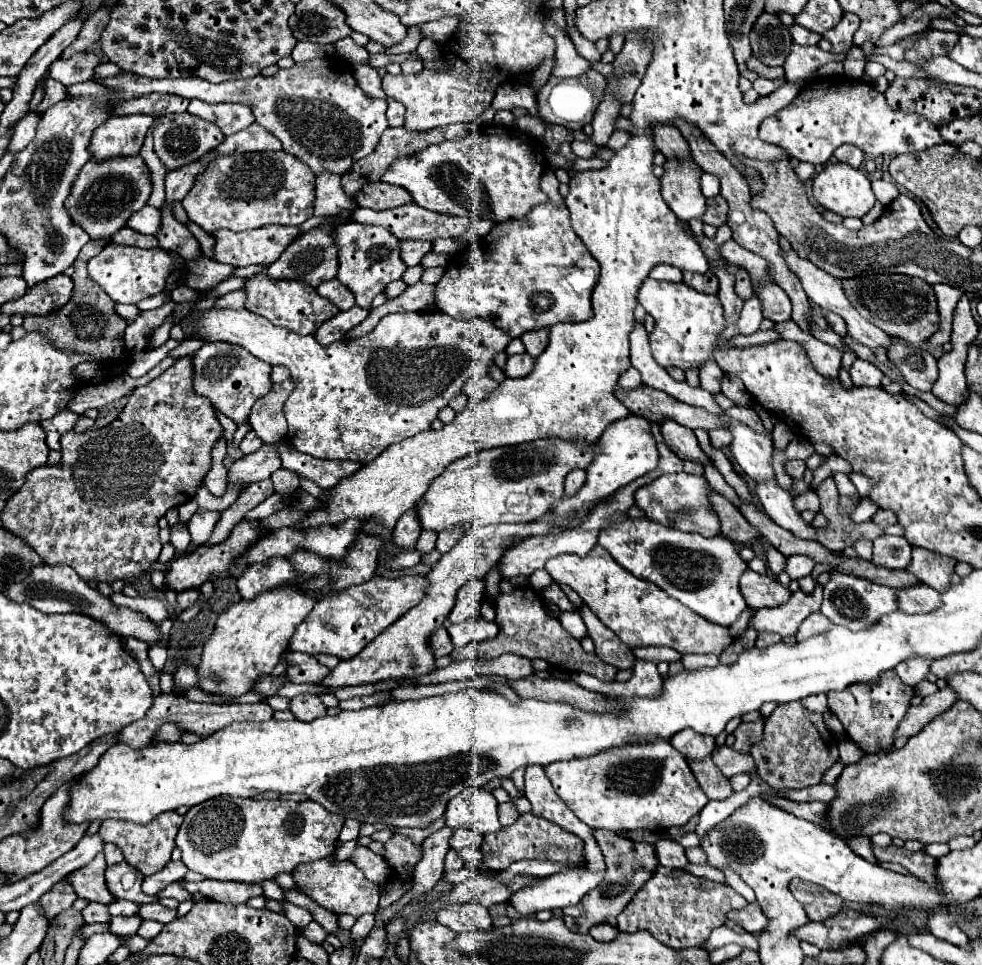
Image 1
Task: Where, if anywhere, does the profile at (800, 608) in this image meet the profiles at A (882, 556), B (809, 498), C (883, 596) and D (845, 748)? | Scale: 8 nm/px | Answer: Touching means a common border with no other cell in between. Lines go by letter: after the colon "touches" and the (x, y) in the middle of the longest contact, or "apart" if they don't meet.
A: apart
B: apart
C: touches (822, 598)
D: apart

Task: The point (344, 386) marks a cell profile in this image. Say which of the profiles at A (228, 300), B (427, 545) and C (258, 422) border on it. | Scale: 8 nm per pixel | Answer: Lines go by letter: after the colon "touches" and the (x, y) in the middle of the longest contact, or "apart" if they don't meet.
A: touches (229, 308)
B: apart
C: touches (283, 405)

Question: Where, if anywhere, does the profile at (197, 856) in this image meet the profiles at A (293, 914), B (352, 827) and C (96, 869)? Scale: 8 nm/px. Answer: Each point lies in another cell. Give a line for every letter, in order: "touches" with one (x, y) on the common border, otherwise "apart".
A: apart
B: touches (340, 830)
C: apart

